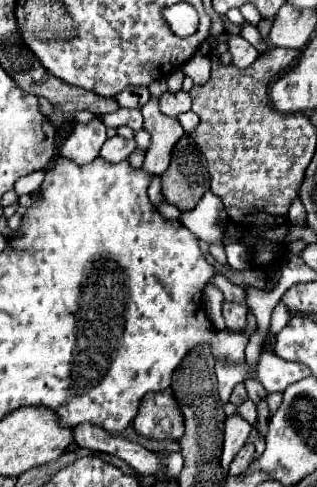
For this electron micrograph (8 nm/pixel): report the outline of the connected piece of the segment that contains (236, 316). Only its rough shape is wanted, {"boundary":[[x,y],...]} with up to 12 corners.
{"boundary":[[225,301],[225,325],[233,333],[245,333],[247,305]]}

